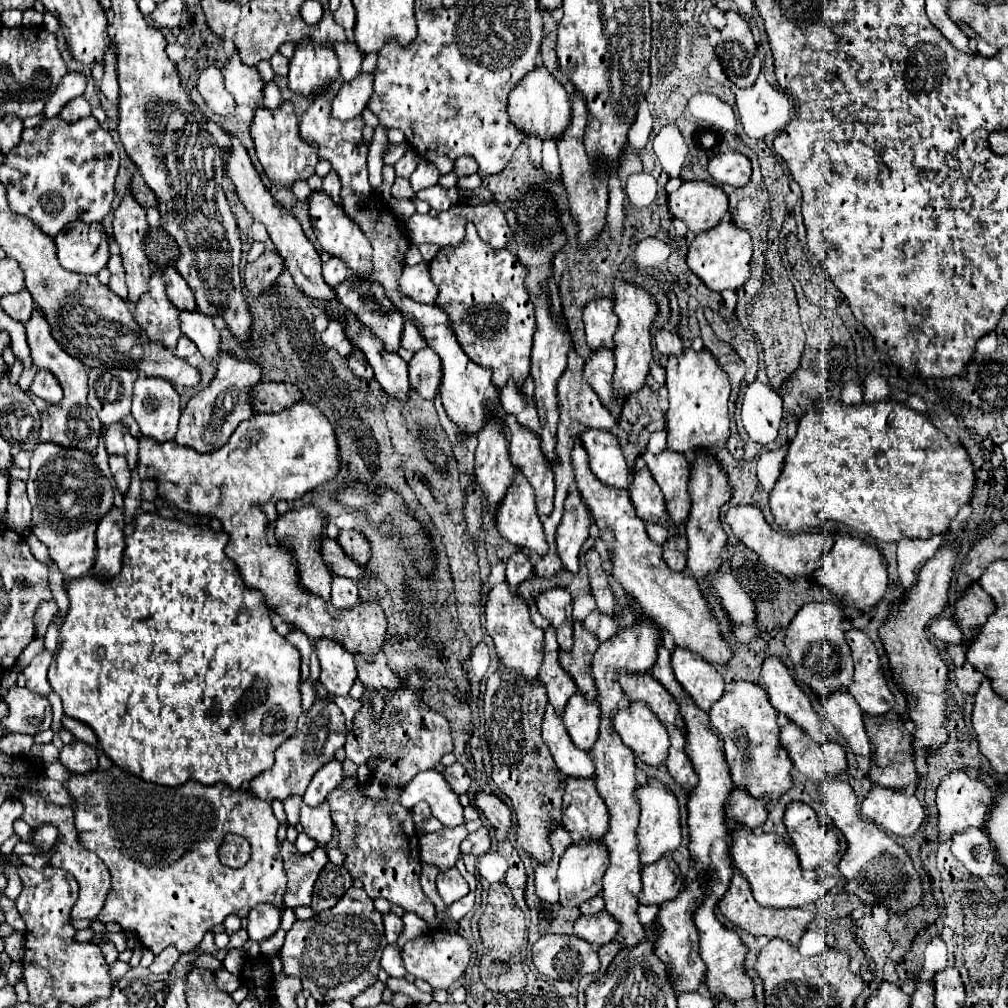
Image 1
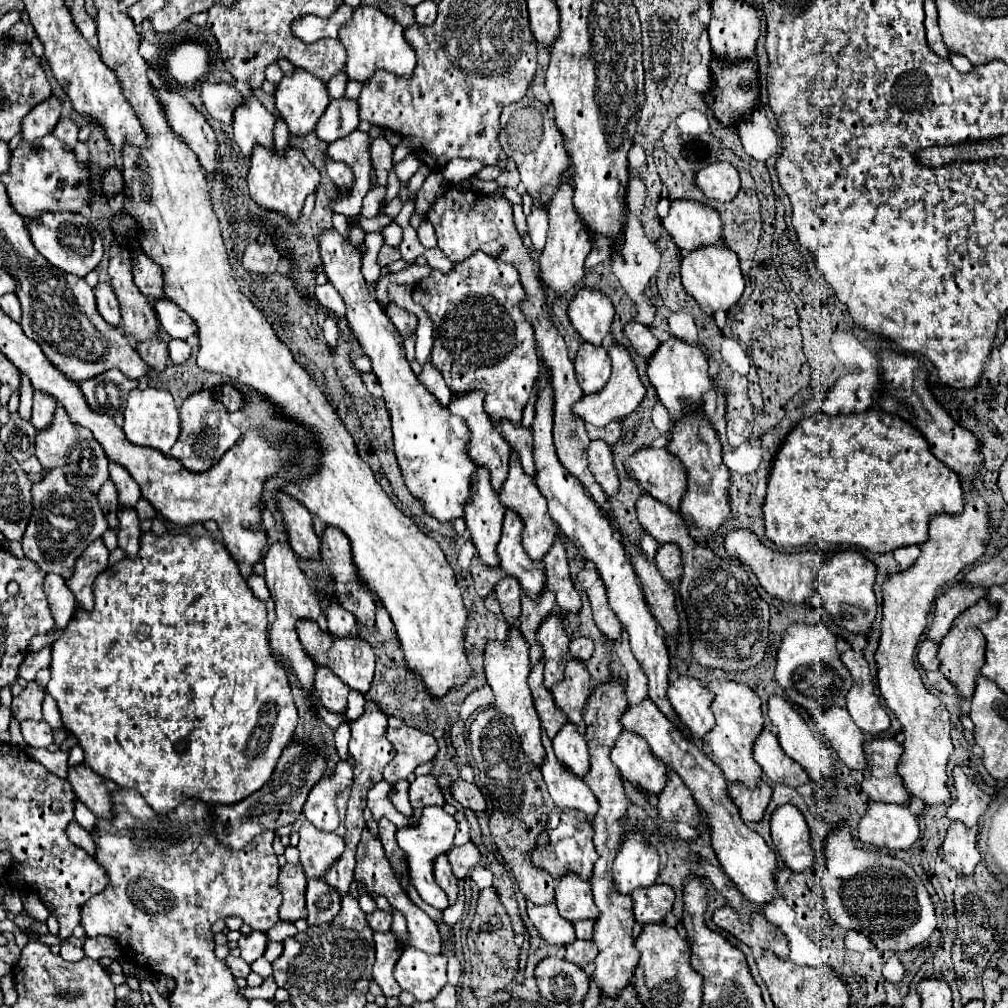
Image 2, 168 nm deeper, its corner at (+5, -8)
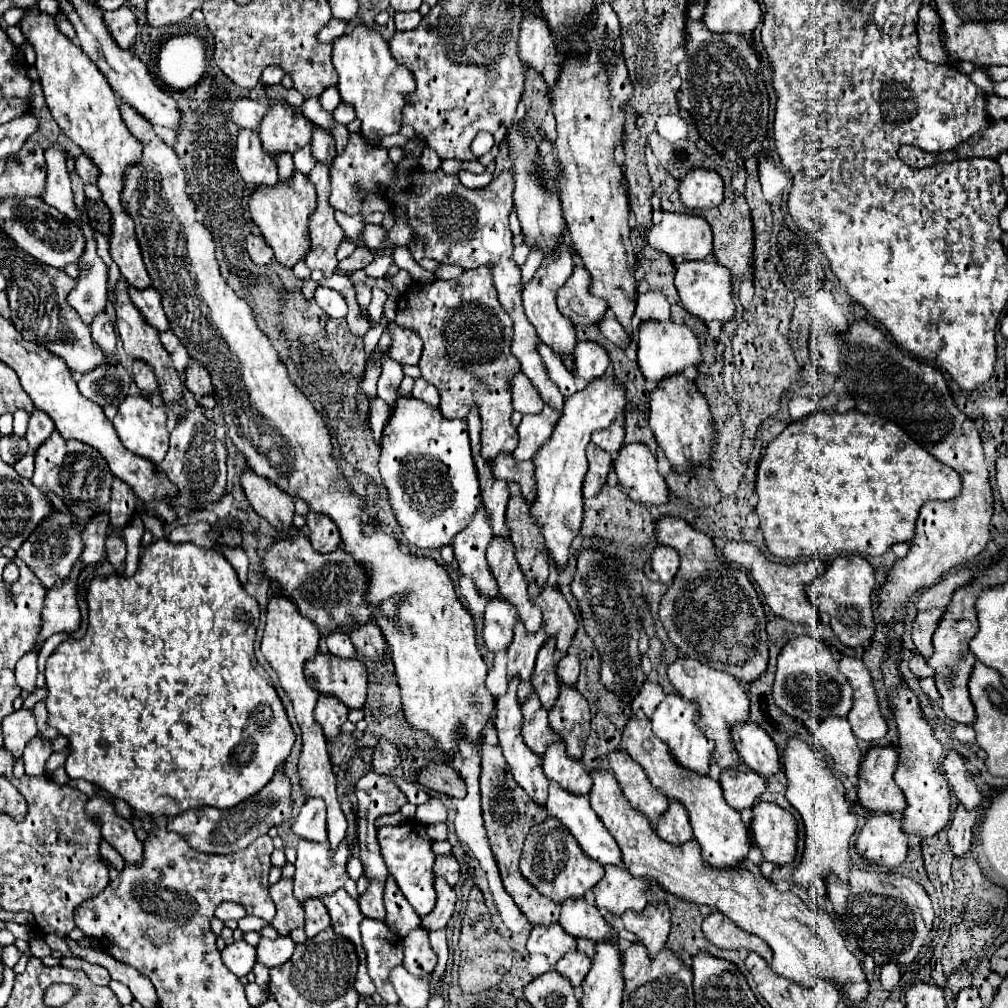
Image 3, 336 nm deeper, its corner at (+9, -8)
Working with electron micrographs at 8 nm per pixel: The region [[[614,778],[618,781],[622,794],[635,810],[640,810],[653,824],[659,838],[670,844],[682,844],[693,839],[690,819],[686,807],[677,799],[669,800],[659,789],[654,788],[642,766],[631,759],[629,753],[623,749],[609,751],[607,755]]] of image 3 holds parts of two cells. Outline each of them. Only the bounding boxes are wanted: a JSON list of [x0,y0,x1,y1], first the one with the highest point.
[[607,749,669,824],[653,799,693,844]]

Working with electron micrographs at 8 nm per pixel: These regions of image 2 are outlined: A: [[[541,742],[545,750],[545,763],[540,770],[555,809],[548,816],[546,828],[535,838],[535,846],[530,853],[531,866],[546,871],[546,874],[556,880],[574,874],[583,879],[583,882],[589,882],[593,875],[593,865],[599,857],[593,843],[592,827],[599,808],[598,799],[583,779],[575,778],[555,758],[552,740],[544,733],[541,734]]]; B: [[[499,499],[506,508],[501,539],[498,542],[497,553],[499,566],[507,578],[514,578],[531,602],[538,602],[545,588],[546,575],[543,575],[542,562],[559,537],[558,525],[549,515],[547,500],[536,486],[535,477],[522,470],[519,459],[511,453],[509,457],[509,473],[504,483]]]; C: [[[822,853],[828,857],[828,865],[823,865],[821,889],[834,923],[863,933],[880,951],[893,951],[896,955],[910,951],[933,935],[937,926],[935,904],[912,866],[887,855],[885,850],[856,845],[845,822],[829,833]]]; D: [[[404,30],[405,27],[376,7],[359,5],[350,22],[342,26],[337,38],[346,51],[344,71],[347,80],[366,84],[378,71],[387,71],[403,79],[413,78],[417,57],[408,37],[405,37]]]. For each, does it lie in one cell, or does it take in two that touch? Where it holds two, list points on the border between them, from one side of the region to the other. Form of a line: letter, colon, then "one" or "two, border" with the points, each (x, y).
A: two, border (555, 808), (577, 810), (591, 824)
B: two, border (507, 510), (511, 509), (521, 520), (522, 549), (532, 561), (541, 563)
C: one
D: one

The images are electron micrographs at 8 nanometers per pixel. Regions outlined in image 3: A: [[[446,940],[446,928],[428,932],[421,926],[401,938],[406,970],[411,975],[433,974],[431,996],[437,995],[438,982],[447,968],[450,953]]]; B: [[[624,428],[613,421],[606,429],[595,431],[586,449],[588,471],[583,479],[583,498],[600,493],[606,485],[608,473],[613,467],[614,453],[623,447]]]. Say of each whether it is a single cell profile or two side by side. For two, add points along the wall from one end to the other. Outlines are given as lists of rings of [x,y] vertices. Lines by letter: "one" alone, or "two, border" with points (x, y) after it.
A: two, border (429, 932), (430, 946), (436, 955), (436, 963), (432, 973)
B: two, border (591, 442), (593, 441), (611, 455)

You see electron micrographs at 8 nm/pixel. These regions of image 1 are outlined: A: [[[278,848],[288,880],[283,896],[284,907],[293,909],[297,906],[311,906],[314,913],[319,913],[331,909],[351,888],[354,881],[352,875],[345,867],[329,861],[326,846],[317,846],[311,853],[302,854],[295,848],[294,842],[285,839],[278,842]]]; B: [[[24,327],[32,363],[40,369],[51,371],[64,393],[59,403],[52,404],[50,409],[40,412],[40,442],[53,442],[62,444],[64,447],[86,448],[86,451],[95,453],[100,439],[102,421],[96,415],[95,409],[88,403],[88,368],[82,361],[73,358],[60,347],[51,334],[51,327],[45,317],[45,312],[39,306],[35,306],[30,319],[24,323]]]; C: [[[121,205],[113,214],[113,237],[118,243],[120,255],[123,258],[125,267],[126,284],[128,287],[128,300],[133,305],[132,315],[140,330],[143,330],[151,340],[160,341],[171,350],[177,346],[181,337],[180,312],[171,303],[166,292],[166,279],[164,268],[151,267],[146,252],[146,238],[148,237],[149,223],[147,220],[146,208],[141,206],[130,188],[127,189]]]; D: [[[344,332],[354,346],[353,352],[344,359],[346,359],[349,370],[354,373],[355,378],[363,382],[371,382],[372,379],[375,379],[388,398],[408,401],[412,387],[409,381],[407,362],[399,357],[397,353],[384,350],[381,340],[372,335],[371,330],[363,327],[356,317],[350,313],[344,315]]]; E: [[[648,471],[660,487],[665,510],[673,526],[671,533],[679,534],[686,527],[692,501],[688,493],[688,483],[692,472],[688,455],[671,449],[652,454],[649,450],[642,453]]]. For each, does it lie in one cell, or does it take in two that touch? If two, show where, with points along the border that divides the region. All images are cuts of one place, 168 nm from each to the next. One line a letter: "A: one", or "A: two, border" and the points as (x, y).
A: two, border (329, 861), (314, 880), (310, 905)
B: one
C: two, border (152, 267), (147, 280), (147, 289), (134, 303)
D: two, border (354, 346), (357, 346), (362, 352), (373, 371), (374, 378)
E: one

